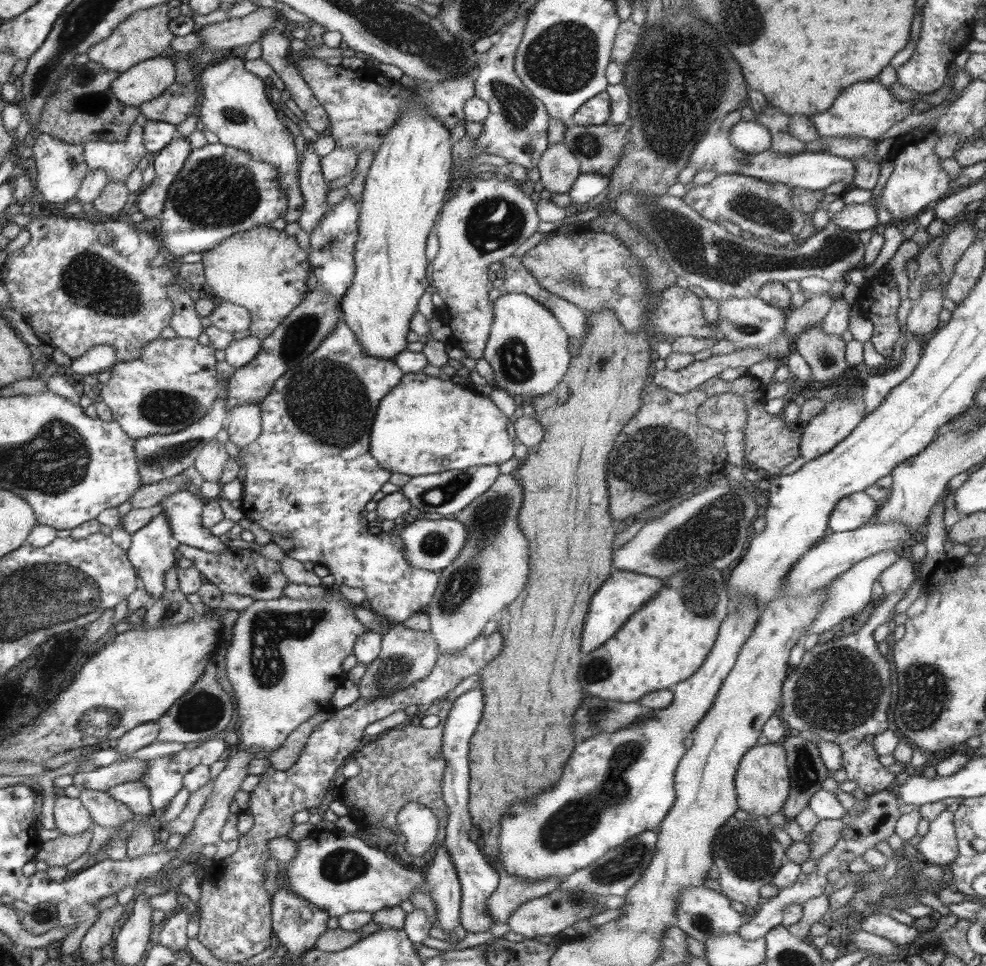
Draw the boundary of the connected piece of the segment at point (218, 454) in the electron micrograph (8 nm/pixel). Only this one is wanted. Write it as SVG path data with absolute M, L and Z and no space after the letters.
M214 438L204 445L193 467L200 473L204 481L221 484L220 479L228 459L229 455L226 453L225 446Z

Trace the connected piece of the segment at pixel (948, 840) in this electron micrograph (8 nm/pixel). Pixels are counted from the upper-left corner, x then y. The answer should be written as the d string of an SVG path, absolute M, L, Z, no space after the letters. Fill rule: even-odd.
M946 809L938 818L931 820L928 833L915 847L924 865L936 864L946 868L959 853L953 812Z

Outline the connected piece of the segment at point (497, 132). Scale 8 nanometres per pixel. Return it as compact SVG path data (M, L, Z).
M532 7L515 22L506 25L495 37L493 47L479 55L479 66L475 83L475 96L488 104L489 113L484 119L481 135L475 140L475 150L484 154L502 156L510 164L518 164L526 169L537 168L539 160L550 144L548 132L552 118L544 103L531 94L530 88L515 72L515 54L523 40L528 16Z

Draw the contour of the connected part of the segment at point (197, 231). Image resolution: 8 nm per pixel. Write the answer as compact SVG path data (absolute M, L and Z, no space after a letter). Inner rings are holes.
M222 143L206 144L193 148L187 162L171 185L167 202L160 214L160 236L170 259L183 257L190 252L205 252L215 248L236 233L255 229L262 224L270 225L276 218L288 214L287 194L278 180L279 170L269 162L256 160L249 152Z

